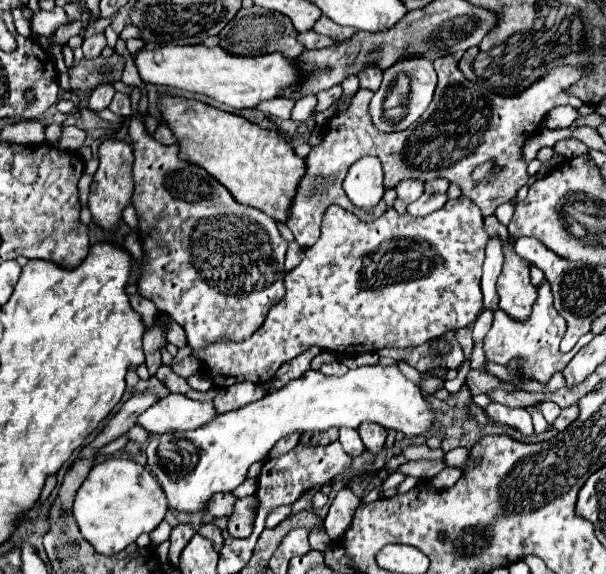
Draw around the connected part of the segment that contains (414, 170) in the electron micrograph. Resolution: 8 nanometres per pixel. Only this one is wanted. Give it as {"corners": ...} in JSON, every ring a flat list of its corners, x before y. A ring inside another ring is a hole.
{"corners":[[453,55,439,57,435,63,439,83,435,89,435,97,427,109,425,115,421,115,419,121,415,121,407,131,399,133,381,133,369,123,369,113,367,105,373,93,369,89,359,89,357,91,357,115,349,115,349,109,339,111,329,119,325,125,325,135,319,145,311,147,311,153,305,157,305,175,297,185,295,197,289,207,289,217,287,217,287,227,293,231,295,241,301,247,311,247,319,235,321,235,321,215,325,213,325,207,329,205,339,205,351,213,357,209,353,203,349,203,345,191,343,191,343,179,349,171,349,167,365,157,373,155,381,159,383,171,385,171,385,189,393,189,399,181,403,179,417,179,417,181,431,181,431,179,447,179,449,183,459,185,463,197,471,199,477,203,481,209,483,217,493,215,497,205,511,201,517,193,519,187,527,185,527,165,521,161,521,147,525,139,541,127,543,117,559,105,573,105,581,107,583,101,567,95,565,89,579,81,587,67,555,67,549,73,545,73,541,79,537,79,533,85,527,89,519,91,517,95,495,95,487,89,479,89,469,81,461,69,459,63],[357,117,357,125,347,127,345,123,353,121],[495,159,497,167,501,167,501,173,485,183,481,181,475,185,471,181,471,171,489,161]]}

